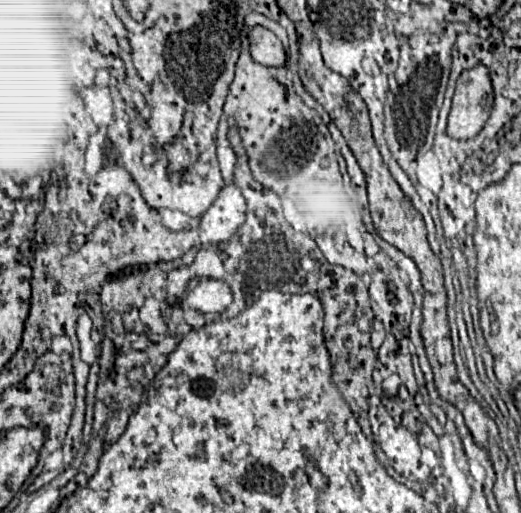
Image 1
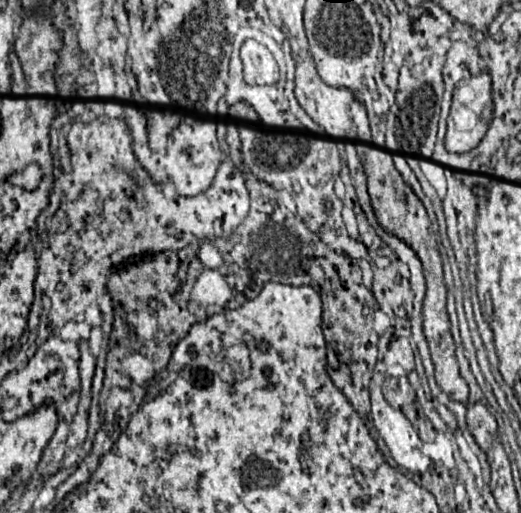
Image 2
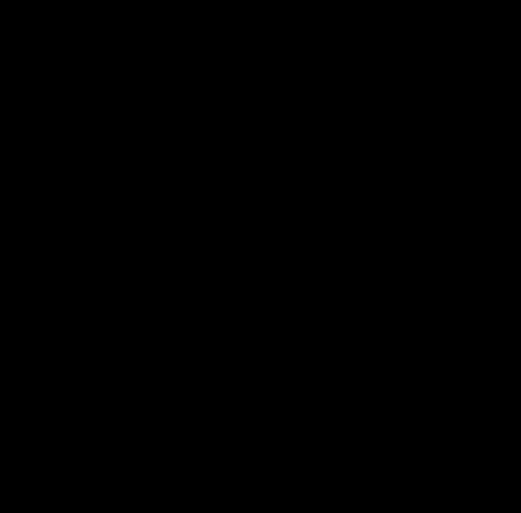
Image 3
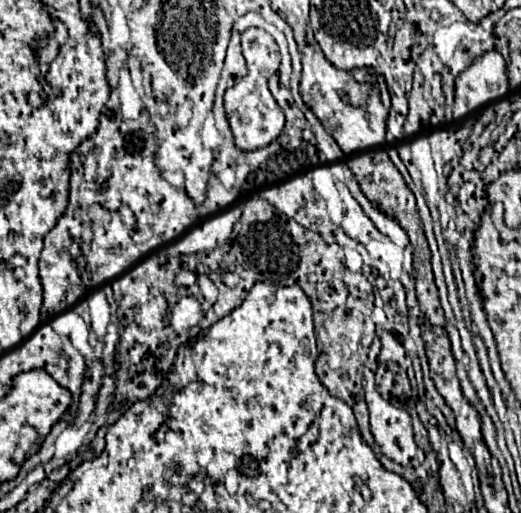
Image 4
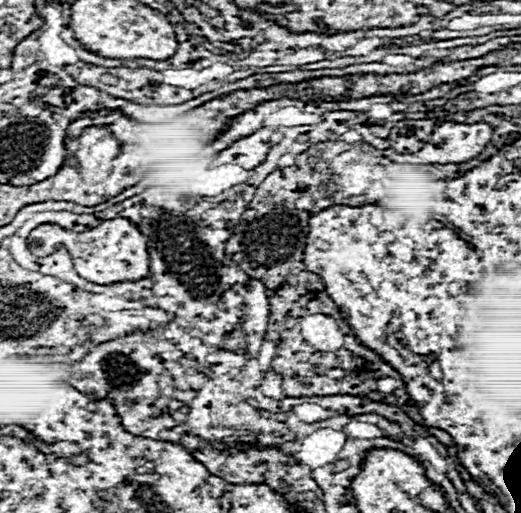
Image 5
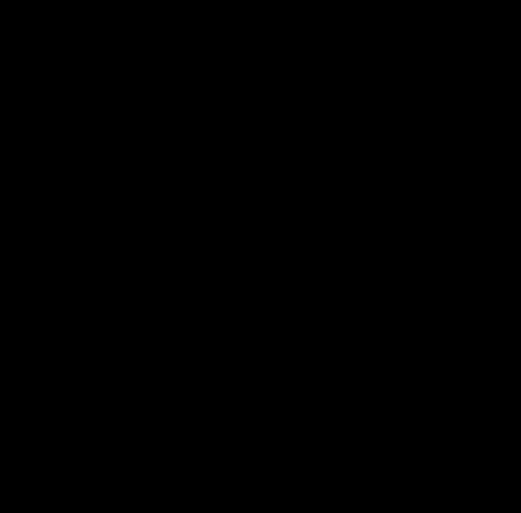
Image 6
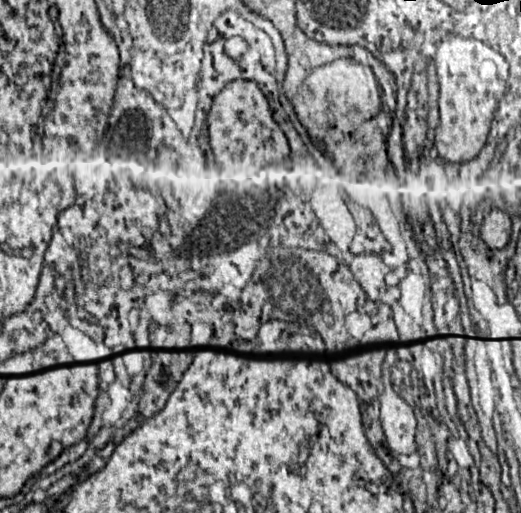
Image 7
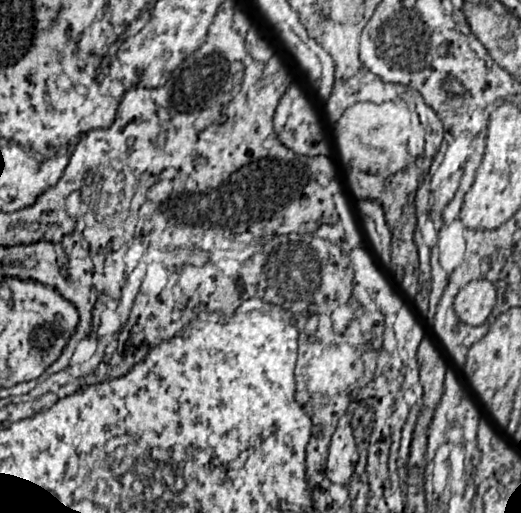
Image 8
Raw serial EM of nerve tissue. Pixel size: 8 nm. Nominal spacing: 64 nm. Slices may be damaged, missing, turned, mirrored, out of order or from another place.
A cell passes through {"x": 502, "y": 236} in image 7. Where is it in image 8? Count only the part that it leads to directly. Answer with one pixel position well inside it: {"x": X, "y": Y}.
{"x": 476, "y": 301}

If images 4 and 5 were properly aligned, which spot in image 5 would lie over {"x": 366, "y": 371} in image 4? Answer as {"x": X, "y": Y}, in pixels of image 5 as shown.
{"x": 397, "y": 160}

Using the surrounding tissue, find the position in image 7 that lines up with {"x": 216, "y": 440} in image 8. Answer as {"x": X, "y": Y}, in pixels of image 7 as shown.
{"x": 275, "y": 443}

